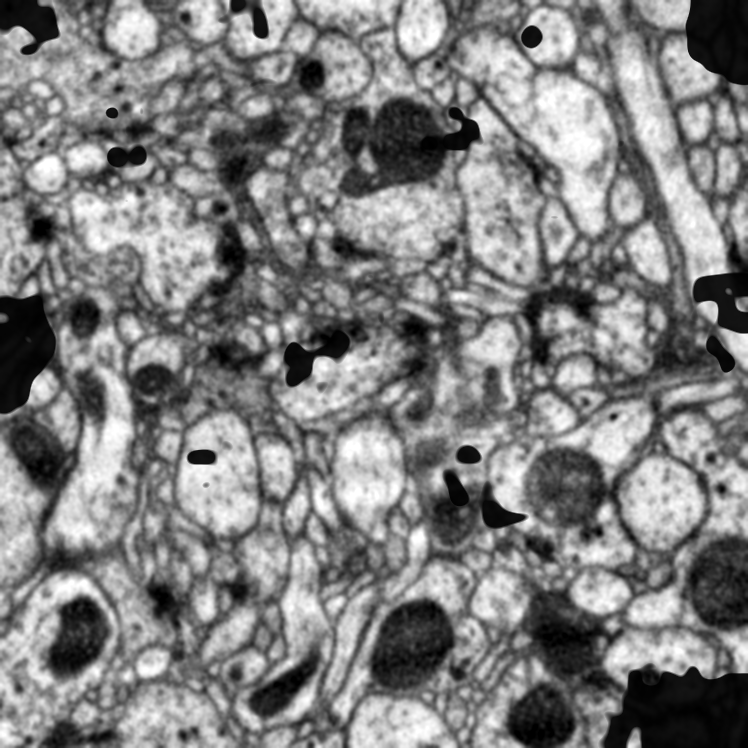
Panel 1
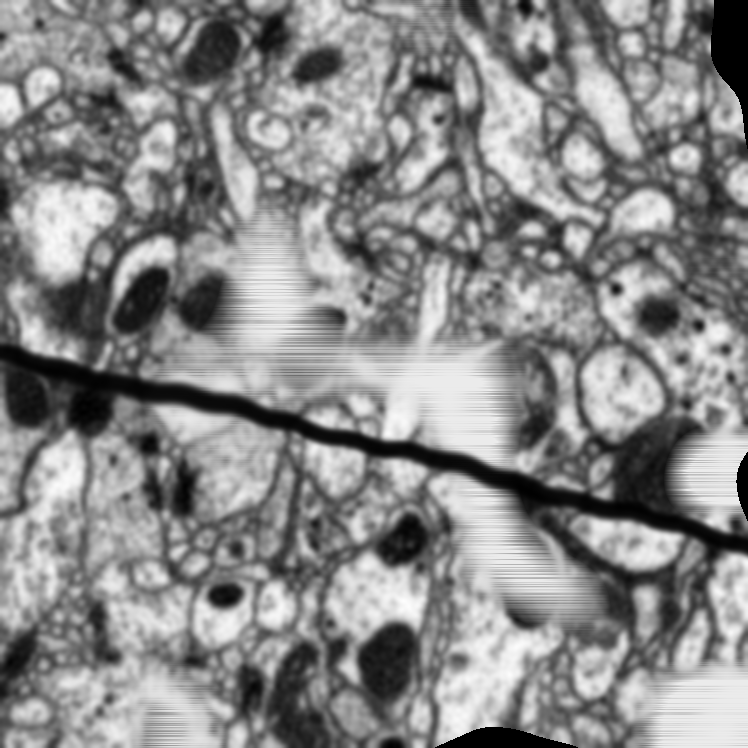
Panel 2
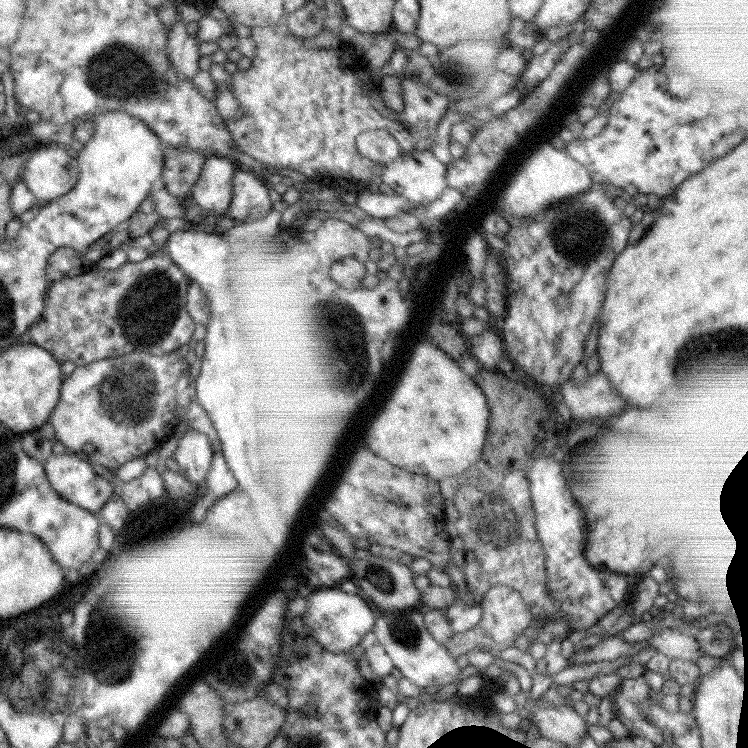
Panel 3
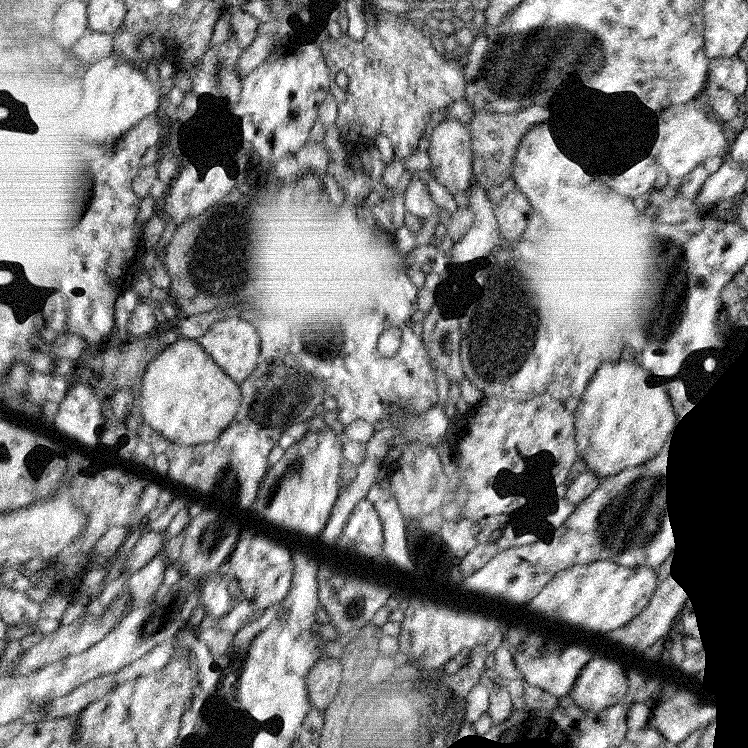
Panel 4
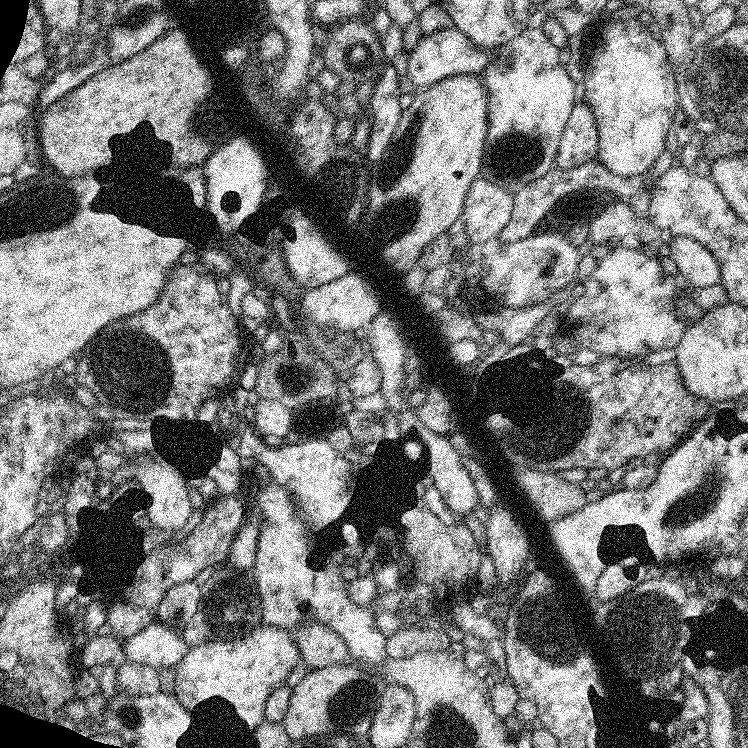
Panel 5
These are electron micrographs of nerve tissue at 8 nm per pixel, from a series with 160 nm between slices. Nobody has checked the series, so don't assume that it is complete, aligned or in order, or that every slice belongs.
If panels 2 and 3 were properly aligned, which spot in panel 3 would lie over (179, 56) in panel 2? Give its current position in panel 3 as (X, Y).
(469, 94)

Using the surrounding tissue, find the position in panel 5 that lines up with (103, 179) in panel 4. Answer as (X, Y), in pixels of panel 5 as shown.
(179, 386)

